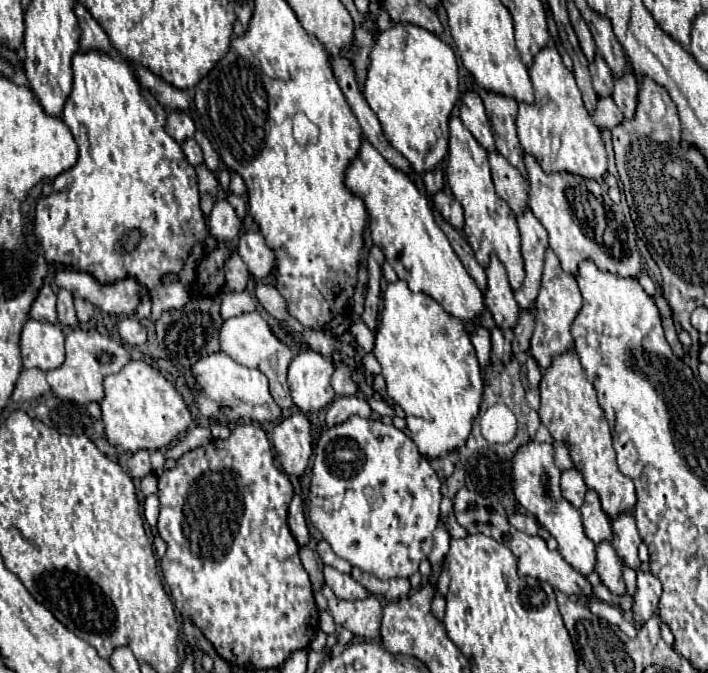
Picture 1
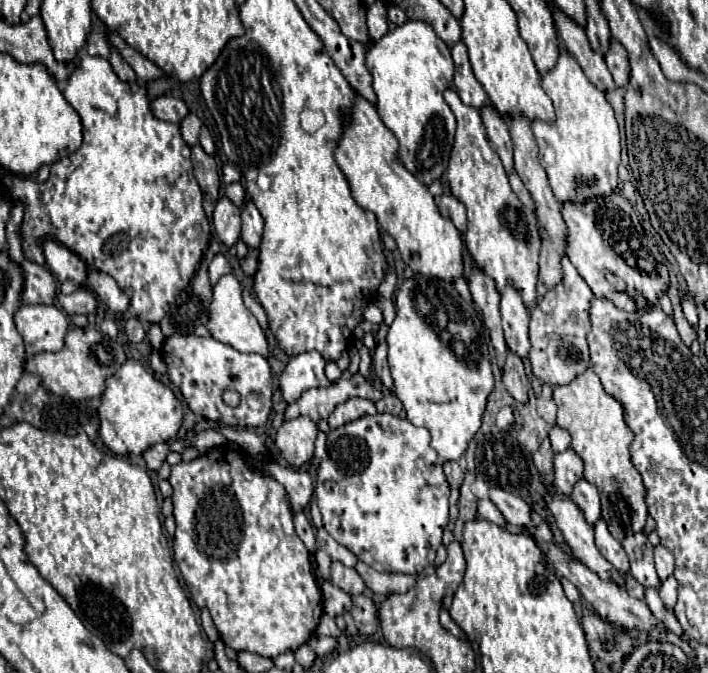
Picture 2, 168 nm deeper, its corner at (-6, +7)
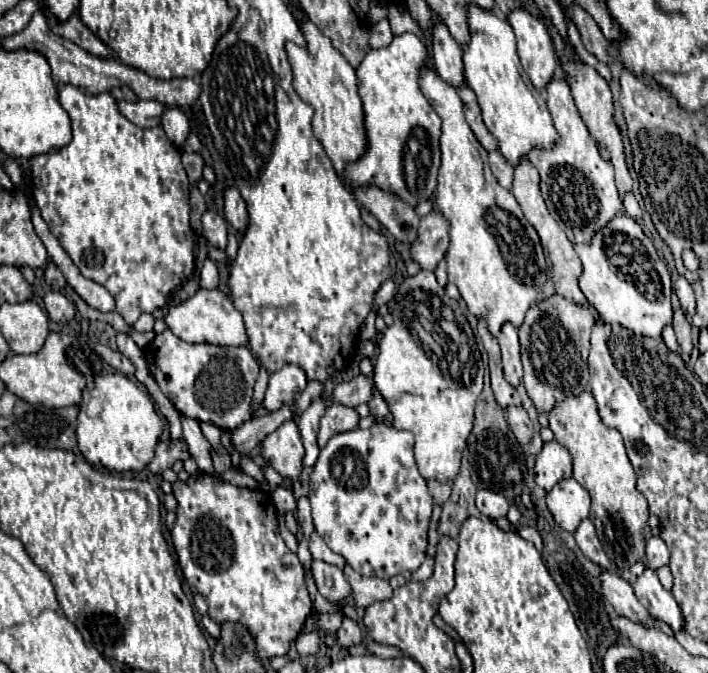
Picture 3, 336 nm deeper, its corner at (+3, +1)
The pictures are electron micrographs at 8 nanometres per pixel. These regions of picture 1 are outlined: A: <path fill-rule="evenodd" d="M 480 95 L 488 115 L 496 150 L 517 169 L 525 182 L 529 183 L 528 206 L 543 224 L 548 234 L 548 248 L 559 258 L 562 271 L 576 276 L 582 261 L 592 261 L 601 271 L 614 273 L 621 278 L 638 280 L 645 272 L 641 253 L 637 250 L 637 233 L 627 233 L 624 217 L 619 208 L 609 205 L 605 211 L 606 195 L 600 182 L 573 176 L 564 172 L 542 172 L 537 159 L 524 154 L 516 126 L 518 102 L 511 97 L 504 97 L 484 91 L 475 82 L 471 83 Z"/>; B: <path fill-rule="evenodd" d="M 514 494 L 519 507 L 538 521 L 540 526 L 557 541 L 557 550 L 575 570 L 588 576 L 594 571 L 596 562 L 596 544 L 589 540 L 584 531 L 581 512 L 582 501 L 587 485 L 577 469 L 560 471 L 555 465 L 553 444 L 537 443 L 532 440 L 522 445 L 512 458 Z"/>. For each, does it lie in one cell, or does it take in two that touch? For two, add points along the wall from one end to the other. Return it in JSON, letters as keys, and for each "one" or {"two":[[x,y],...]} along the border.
{"A":{"two":[[524,154],[523,161],[528,181]]},"B":{"two":[[562,471],[559,479],[560,493],[578,508]]}}

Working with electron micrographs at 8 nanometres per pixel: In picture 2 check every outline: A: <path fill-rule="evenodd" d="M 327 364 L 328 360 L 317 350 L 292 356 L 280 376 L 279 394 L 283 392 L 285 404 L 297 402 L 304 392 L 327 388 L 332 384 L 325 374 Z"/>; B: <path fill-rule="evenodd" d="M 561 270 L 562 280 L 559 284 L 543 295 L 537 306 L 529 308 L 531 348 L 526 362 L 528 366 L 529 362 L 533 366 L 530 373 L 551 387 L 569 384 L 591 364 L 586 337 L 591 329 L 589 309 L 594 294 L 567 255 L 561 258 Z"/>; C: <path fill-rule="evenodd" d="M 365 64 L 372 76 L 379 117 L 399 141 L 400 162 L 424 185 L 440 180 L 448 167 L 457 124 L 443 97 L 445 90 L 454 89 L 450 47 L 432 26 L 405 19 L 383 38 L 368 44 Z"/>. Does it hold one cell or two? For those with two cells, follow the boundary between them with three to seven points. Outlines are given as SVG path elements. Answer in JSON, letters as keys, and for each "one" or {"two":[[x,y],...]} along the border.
{"A":"one","B":"one","C":"one"}

